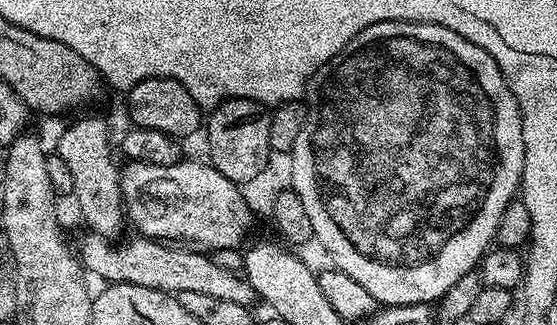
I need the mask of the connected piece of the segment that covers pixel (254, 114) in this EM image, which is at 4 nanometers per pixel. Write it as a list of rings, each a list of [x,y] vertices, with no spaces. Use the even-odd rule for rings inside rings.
[[[227,100],[207,113],[206,132],[207,128],[207,159],[213,168],[241,186],[247,186],[251,180],[263,174],[268,156],[273,155],[270,146],[270,112],[265,105],[253,100]]]

